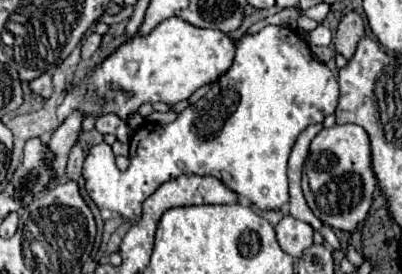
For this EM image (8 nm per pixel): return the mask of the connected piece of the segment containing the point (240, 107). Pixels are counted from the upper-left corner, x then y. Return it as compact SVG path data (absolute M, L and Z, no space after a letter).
M267 25L253 35L243 35L237 45L233 67L221 75L195 105L189 105L169 125L143 123L131 137L129 169L123 173L115 167L115 155L107 145L93 145L83 163L85 189L99 209L119 213L129 221L139 221L141 203L163 183L185 175L213 175L223 181L231 191L247 197L259 209L279 209L289 201L287 191L287 159L297 135L311 123L321 123L337 107L339 85L329 67L317 61L307 43L287 27Z

